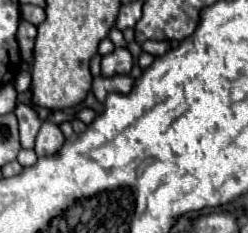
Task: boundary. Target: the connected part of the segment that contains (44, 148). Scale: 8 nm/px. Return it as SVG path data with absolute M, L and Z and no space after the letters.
M44 121L36 135L36 145L34 145L36 155L50 155L50 151L58 151L58 147L62 147L62 139L64 135L60 127L52 121Z

